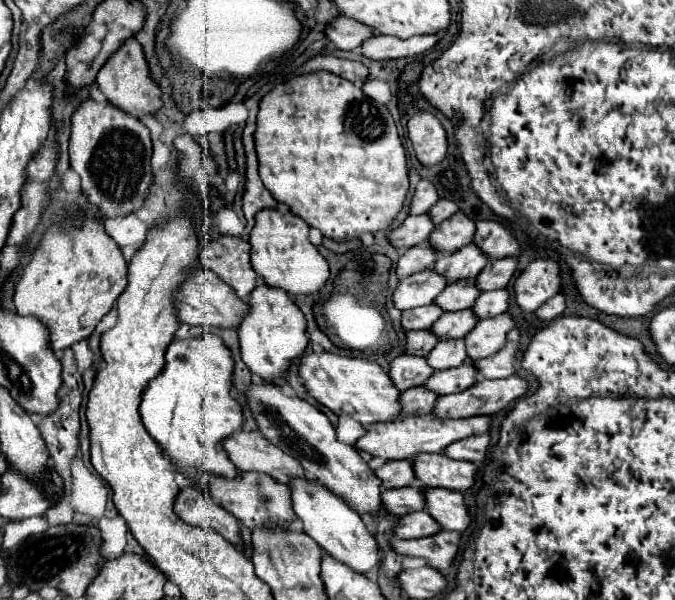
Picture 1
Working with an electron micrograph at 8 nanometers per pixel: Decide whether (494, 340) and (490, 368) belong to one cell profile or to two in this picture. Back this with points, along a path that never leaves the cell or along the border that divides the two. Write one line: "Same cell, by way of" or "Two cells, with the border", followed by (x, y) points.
Two cells, with the border (474, 362), (491, 357), (498, 353), (498, 351), (503, 350), (507, 343), (508, 333), (516, 327)

